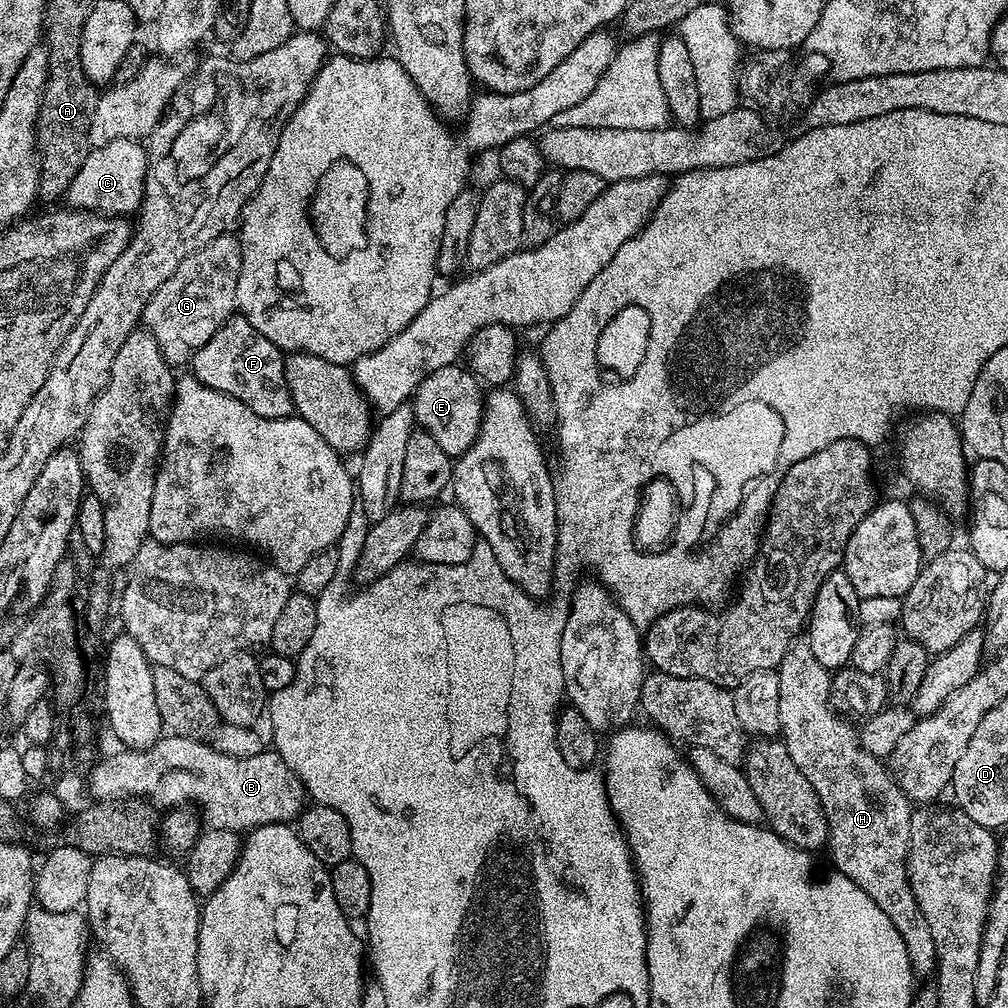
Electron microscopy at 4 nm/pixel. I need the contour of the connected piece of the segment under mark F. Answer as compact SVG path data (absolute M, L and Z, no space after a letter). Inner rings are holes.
M233 314L214 338L192 355L190 372L198 382L250 406L254 414L277 420L294 412L284 378L284 357L285 353L276 348L270 338L262 338L245 316Z

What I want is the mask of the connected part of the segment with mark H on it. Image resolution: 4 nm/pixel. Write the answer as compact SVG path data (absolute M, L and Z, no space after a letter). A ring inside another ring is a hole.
M797 638L793 640L792 645L788 647L788 652L782 658L779 666L778 690L780 697L778 698L778 718L780 719L779 735L782 737L786 750L790 754L790 759L794 762L794 766L798 766L798 770L802 770L802 774L806 774L806 782L810 782L810 786L814 786L814 794L818 794L822 810L826 814L826 822L828 823L828 843L827 851L832 851L831 863L837 872L841 872L846 878L850 878L850 882L854 882L854 886L858 886L865 894L874 902L874 906L878 906L878 910L882 910L882 914L886 914L886 918L890 918L890 922L894 922L894 926L898 930L898 934L902 934L902 942L906 942L906 954L910 954L910 966L913 973L917 977L931 977L936 971L936 943L934 942L934 934L930 934L930 922L926 922L926 918L922 914L922 910L918 906L918 902L914 898L914 890L908 881L908 847L910 846L910 826L912 825L912 813L914 811L913 801L900 789L898 782L892 777L891 771L881 757L870 754L860 741L860 733L855 727L851 728L847 724L845 717L837 712L832 706L832 677L833 673L822 666L822 662L818 662L818 658L814 658L814 650L810 650L807 639Z

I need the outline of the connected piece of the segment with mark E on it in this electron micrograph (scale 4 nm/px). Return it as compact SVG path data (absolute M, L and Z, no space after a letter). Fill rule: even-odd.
M459 363L442 366L442 370L434 370L416 388L416 393L411 398L414 418L417 425L446 450L446 454L459 458L476 440L480 432L480 418L484 410L482 399L481 381L477 380L467 367Z

